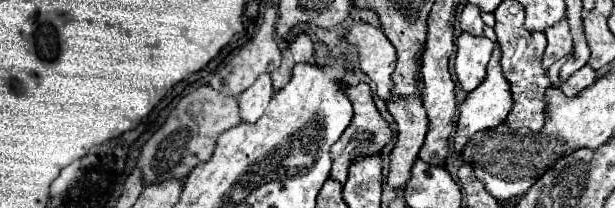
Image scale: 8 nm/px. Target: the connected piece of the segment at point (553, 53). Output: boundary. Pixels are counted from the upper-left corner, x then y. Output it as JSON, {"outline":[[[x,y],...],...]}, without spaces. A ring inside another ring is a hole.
{"outline":[[[566,18],[562,20],[562,24],[548,28],[544,34],[546,34],[546,40],[548,40],[548,46],[546,46],[544,56],[542,56],[542,66],[548,68],[554,62],[558,62],[560,58],[568,56],[570,50],[572,50],[570,32],[566,32]]]}

